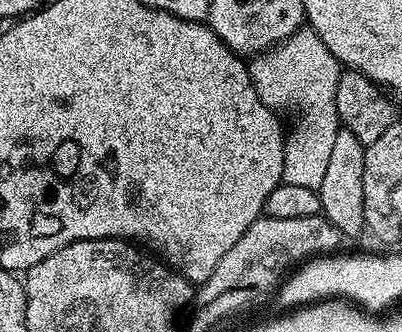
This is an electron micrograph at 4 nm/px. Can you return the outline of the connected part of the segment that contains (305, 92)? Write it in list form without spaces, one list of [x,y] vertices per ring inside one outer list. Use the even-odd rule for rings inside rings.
[[[302,27],[266,53],[256,54],[248,62],[248,67],[251,83],[267,107],[282,114],[293,113],[297,109],[297,122],[293,130],[288,130],[285,139],[282,181],[317,190],[323,183],[339,128],[335,87],[341,78],[342,66],[337,64],[335,55],[327,51],[327,43],[323,43],[317,33]]]

